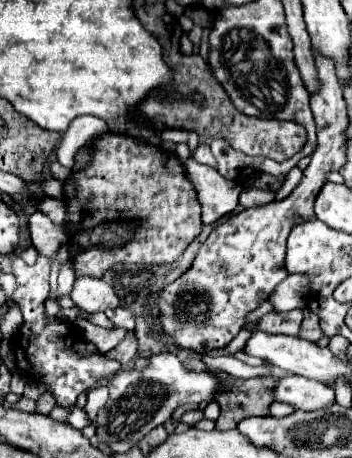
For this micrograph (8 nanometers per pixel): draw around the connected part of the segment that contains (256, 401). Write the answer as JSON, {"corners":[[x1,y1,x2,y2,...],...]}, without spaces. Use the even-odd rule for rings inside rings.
{"corners":[[215,370,215,374,229,378,229,382,233,380,233,390,229,388,223,394,221,392,217,394,221,416,215,422,215,430,231,430,247,416,267,416,269,414,269,404,273,402,271,386,277,384,273,376,241,380,241,378,233,378,219,370]]}

